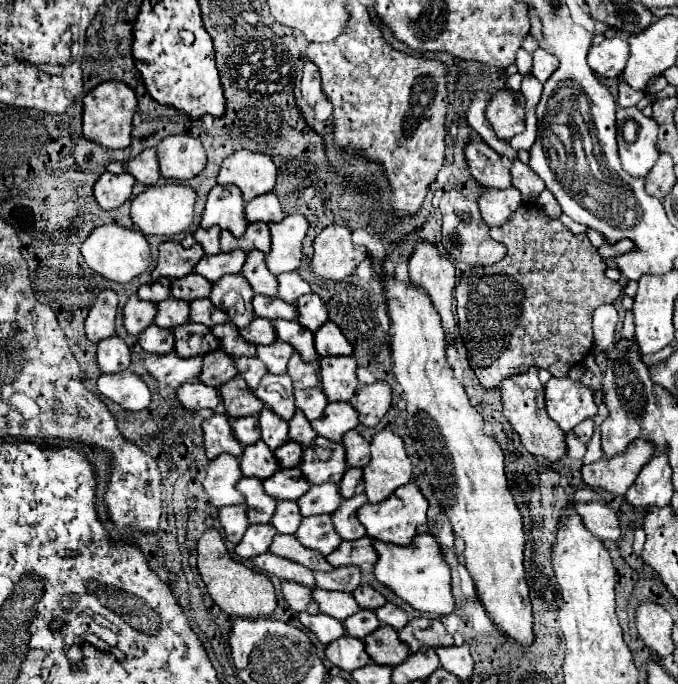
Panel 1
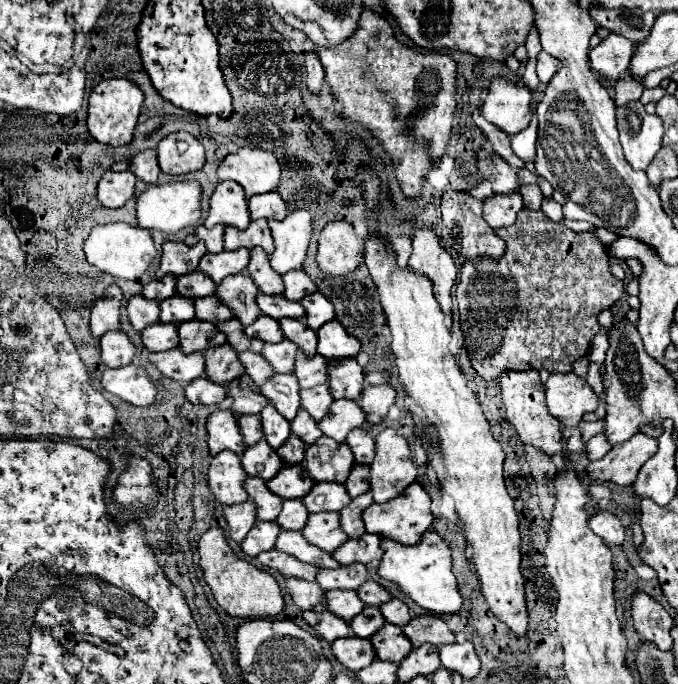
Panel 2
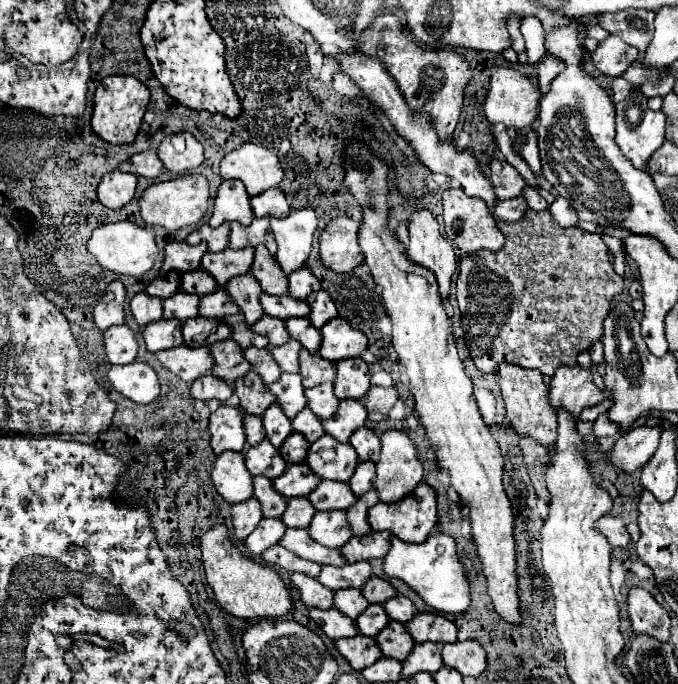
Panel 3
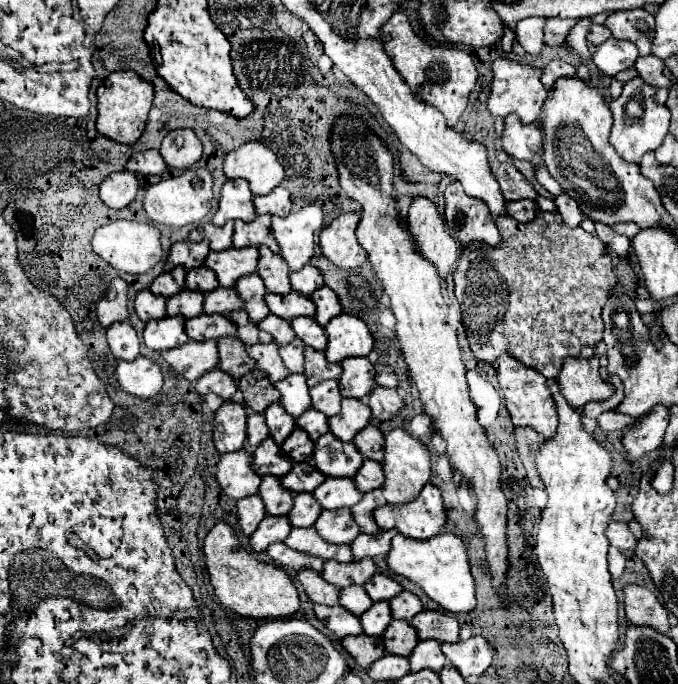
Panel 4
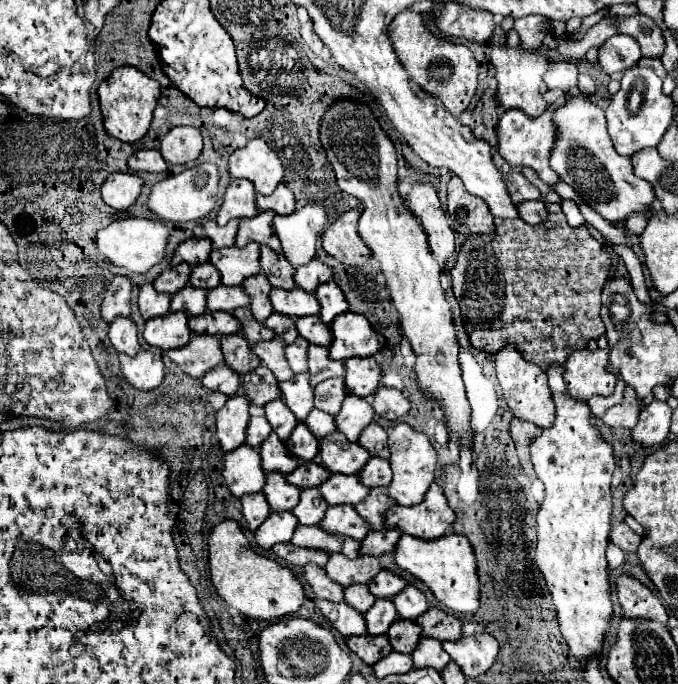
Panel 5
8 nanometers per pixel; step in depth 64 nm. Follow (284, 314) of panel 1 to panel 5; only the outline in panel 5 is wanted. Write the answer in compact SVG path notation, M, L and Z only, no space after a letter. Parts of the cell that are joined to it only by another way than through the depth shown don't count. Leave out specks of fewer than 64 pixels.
M272 288L270 292L270 302L276 312L288 314L292 318L300 316L310 316L320 312L320 302L314 298L312 292L300 292L298 288L284 292L282 288Z

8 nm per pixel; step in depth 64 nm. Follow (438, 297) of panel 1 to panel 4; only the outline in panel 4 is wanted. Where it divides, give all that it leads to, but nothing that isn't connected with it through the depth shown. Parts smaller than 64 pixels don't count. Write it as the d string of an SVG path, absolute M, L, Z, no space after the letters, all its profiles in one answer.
M414 196L408 210L408 228L418 252L438 268L442 278L446 278L456 266L458 246L456 240L448 236L438 204L426 196Z

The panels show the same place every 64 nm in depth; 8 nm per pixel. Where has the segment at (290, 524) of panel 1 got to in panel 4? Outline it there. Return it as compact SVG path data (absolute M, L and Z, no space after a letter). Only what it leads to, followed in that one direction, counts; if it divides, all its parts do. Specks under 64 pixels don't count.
M300 492L294 496L294 508L290 510L290 522L292 526L302 526L308 528L314 524L314 520L320 516L322 508L320 504L316 504L316 498L312 496L312 492Z

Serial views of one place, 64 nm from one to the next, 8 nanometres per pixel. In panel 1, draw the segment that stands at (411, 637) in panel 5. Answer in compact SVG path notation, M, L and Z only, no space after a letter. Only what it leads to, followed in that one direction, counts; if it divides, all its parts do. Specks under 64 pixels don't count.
M380 626L378 630L374 630L370 636L364 638L366 644L366 652L368 656L376 662L376 664L388 664L388 666L398 666L402 664L408 654L410 648L408 644L404 644L398 638L398 632L394 628L388 626Z

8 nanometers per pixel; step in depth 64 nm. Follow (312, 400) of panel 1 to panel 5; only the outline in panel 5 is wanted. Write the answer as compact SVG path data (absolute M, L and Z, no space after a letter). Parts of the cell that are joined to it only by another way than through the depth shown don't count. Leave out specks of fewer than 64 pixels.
M330 378L326 382L320 382L314 388L314 406L332 416L336 416L340 412L344 398L346 398L344 378Z

